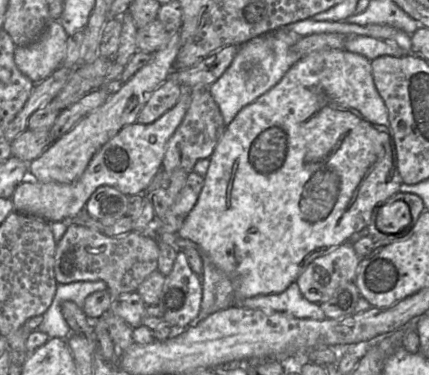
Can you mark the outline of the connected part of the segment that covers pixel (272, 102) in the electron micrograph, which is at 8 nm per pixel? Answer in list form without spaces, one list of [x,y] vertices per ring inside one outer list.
[[[346,49],[315,51],[297,61],[273,88],[237,113],[232,122],[226,126],[210,156],[204,185],[182,227],[175,234],[156,228],[154,235],[160,242],[173,242],[174,245],[178,239],[189,239],[198,244],[214,265],[232,279],[238,298],[277,294],[296,282],[299,275],[315,258],[340,246],[352,234],[368,227],[376,204],[399,192],[402,183],[404,182],[398,171],[388,110],[375,87],[371,61]]]

